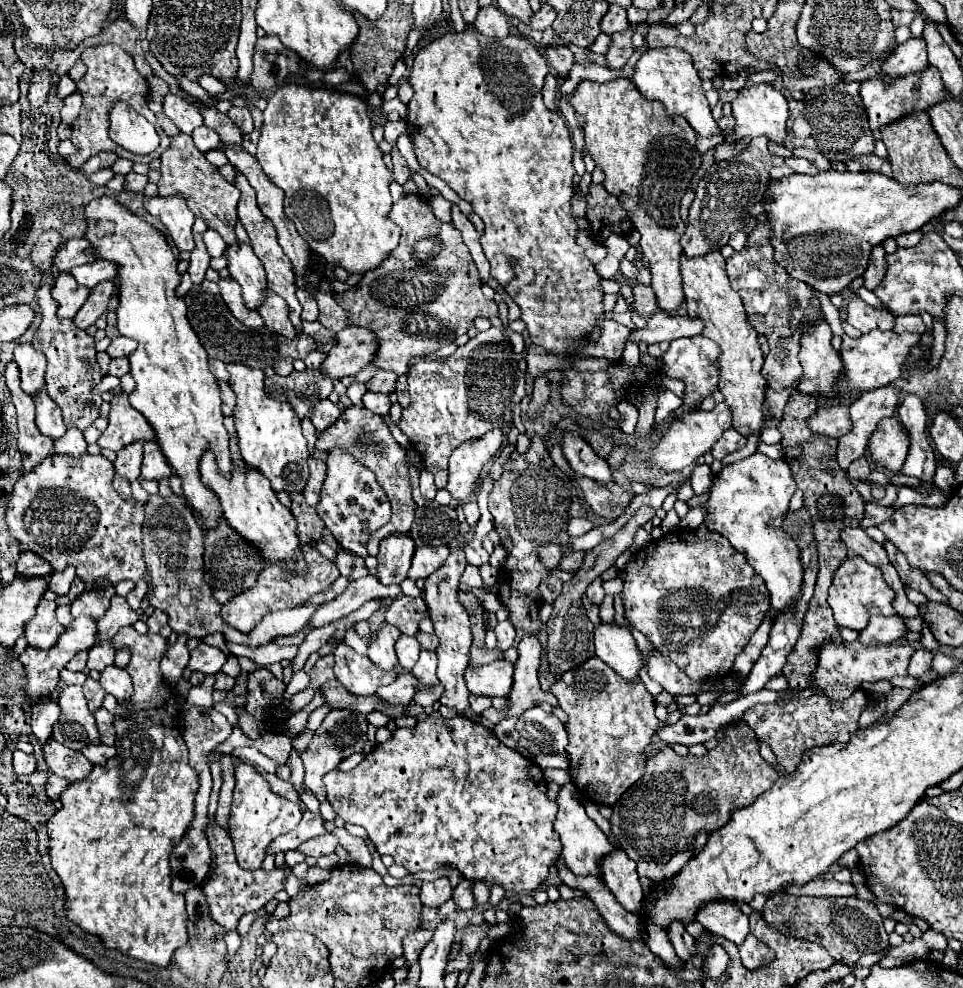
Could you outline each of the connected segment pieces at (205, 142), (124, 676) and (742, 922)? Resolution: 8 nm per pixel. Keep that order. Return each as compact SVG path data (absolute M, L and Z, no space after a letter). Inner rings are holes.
M203 125L203 127L197 127L191 137L193 137L193 141L195 141L195 147L197 147L199 151L203 151L203 153L221 147L219 135L215 135L215 131L211 131L211 129L205 127L205 125Z
M111 665L107 667L103 673L101 673L101 679L99 679L101 687L111 693L115 699L129 699L131 697L131 689L133 689L133 683L131 683L131 675L117 667L117 665Z
M707 903L697 913L697 921L711 933L727 937L735 945L741 945L749 935L749 917L731 903Z

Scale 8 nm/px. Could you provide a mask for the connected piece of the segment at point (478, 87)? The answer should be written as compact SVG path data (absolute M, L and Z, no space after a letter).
M469 25L463 33L447 33L445 37L439 37L439 49L431 49L431 47L423 47L419 49L419 53L415 55L413 67L411 67L411 75L409 75L409 83L415 91L413 99L409 101L409 115L407 115L407 127L409 127L409 137L413 139L413 147L415 147L415 155L417 161L423 169L427 169L429 173L441 177L461 199L469 201L475 209L475 213L483 219L485 223L485 233L481 237L481 245L485 251L485 257L491 263L491 277L505 289L505 293L521 307L521 319L527 325L527 331L531 335L531 341L535 345L545 347L549 353L553 355L561 355L561 353L569 353L571 351L571 341L573 339L581 339L585 337L593 325L601 327L601 339L597 341L597 345L589 345L587 349L579 351L577 355L593 355L593 357L607 357L613 359L613 363L617 363L621 359L623 353L623 345L629 337L629 329L617 321L609 321L603 317L603 305L601 305L601 297L603 297L603 289L599 285L599 275L593 267L593 263L585 257L583 249L575 243L575 233L577 233L577 221L571 215L571 197L573 197L573 175L575 169L571 167L571 157L573 157L573 141L571 141L571 133L569 127L565 125L565 119L555 113L549 111L543 103L541 97L541 87L543 87L543 79L549 73L545 55L541 53L541 49L527 41L525 37L517 37L517 35L507 35L505 39L495 39L495 37L487 37L483 33L479 33L473 25Z

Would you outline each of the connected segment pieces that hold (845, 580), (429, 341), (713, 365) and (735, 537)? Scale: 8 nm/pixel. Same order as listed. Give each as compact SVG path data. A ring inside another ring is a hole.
M847 557L845 563L833 575L833 583L829 587L829 605L835 613L835 623L839 627L863 631L871 615L893 615L895 613L895 609L891 607L893 595L895 593L885 583L881 569L873 567L871 563L859 557Z
M421 195L401 197L397 203L393 203L393 209L389 211L387 217L401 227L399 247L395 247L379 267L367 271L355 287L335 295L335 301L347 311L351 325L367 327L377 335L379 351L377 357L373 359L373 365L379 365L381 369L393 371L397 375L405 375L407 363L413 357L427 357L445 343L453 341L457 335L467 333L475 317L497 315L497 303L487 301L483 297L481 279L471 259L471 253L463 243L461 231L457 231L453 225L437 221L425 197Z
M703 335L697 337L681 337L675 339L671 343L671 347L667 349L667 353L663 355L663 373L669 377L677 377L685 383L685 405L693 405L699 403L703 397L711 395L711 389L717 385L719 381L719 369L717 369L717 357L719 357L719 347L715 347L715 343Z
M757 451L737 463L725 465L721 473L715 475L709 499L703 505L707 511L705 527L727 537L729 543L745 555L755 573L763 577L771 595L771 605L779 613L783 613L783 609L799 597L803 567L795 541L783 529L771 527L769 521L781 517L789 509L789 501L795 491L797 485L785 459L771 459Z

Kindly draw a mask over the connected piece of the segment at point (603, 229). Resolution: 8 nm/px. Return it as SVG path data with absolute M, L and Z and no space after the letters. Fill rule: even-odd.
M591 185L587 195L587 219L591 223L591 237L597 243L607 241L609 235L629 235L633 223L617 197L605 191L603 185Z

